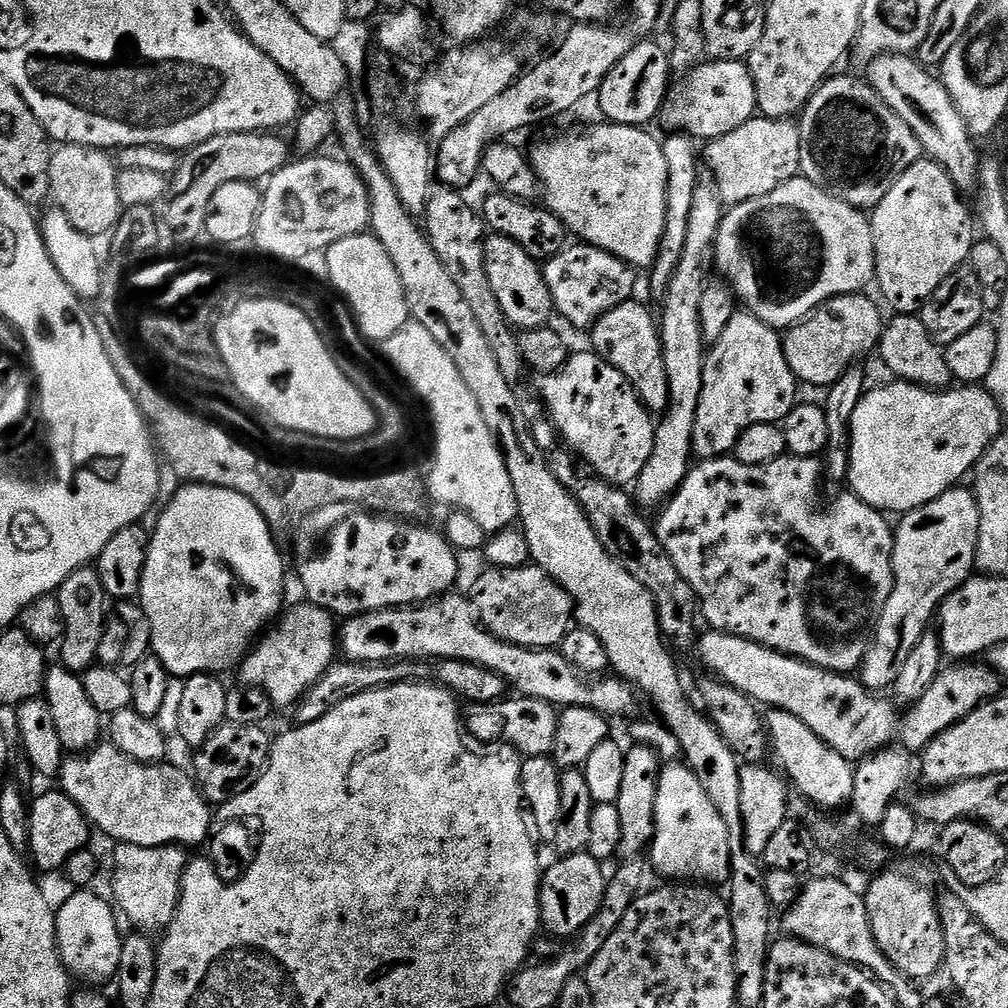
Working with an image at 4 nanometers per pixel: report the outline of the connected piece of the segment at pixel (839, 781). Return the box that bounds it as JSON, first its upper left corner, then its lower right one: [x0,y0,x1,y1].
[766,711,856,808]

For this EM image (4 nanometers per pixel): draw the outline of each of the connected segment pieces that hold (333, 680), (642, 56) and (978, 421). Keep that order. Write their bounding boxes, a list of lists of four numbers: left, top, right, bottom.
[[294,658,506,725],[598,38,674,126],[846,383,1006,514]]

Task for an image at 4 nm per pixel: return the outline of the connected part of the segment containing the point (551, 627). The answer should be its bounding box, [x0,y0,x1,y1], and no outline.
[470,566,574,649]

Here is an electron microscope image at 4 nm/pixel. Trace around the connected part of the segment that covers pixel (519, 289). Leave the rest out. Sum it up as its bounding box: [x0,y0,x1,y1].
[485,234,554,330]

